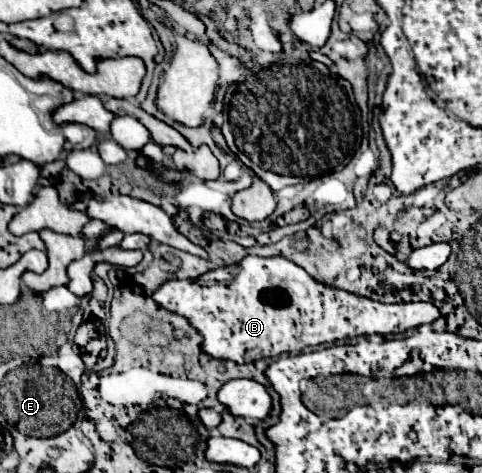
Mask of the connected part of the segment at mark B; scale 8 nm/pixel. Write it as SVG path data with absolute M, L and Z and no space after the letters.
M246 255L240 265L220 267L200 275L198 279L182 279L164 283L156 293L154 301L166 311L178 313L202 335L202 351L216 359L230 359L234 363L252 363L258 359L274 359L282 353L300 351L310 345L334 343L346 337L360 335L390 335L404 333L406 329L432 323L440 317L440 311L432 303L392 303L384 305L336 287L316 283L302 267L284 257L256 257Z

